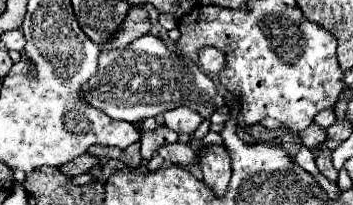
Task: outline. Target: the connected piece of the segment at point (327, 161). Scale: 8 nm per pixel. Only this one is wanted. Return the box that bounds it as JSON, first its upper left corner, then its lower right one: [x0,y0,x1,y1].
[315,151,337,183]

